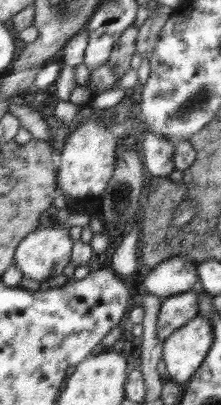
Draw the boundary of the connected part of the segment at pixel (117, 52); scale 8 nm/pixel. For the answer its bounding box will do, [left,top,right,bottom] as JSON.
[108,23,138,85]

